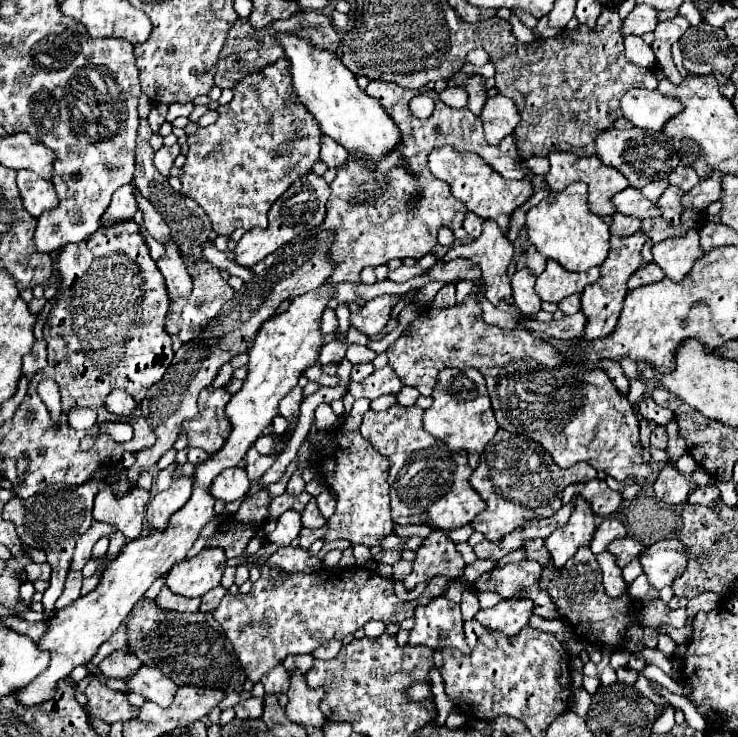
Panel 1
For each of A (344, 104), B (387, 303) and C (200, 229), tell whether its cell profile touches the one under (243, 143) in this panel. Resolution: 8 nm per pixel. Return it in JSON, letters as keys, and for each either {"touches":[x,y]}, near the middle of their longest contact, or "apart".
{"A":{"touches":[298,97]},"B":"apart","C":{"touches":[198,206]}}

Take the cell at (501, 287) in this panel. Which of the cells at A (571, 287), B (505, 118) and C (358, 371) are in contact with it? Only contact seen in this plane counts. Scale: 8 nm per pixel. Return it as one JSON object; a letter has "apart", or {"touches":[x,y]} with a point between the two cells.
{"A":"apart","B":"apart","C":"apart"}

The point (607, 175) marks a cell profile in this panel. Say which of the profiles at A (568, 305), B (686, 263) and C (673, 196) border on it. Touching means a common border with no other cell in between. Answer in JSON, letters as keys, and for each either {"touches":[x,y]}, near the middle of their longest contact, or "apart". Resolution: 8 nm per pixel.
{"A":"apart","B":"apart","C":"apart"}

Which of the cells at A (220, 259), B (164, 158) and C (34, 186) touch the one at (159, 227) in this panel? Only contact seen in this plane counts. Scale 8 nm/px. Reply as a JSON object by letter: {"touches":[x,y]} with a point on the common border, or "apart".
{"A":"apart","B":"apart","C":"apart"}

